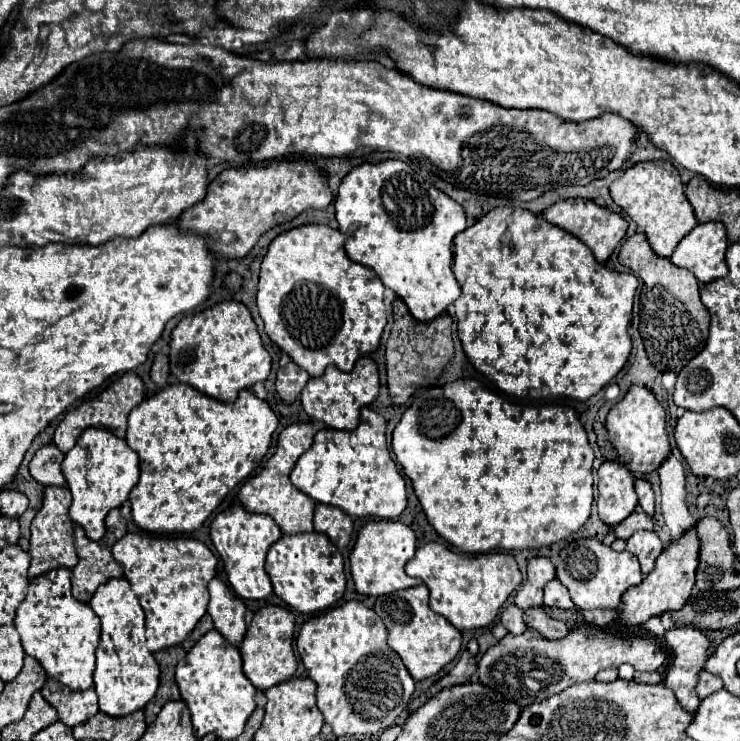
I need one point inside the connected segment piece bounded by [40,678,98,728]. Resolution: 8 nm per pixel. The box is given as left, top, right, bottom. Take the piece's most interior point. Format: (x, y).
(73, 708)

